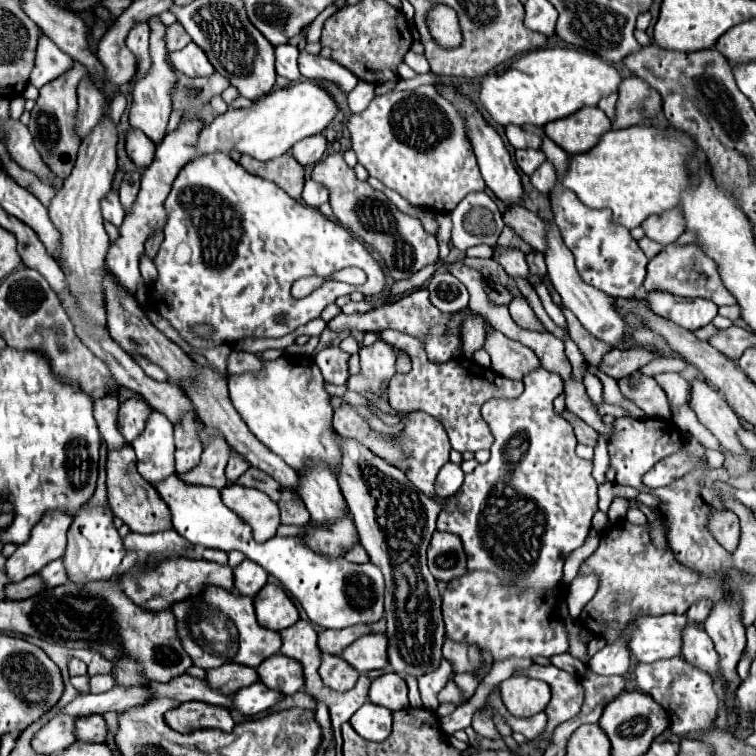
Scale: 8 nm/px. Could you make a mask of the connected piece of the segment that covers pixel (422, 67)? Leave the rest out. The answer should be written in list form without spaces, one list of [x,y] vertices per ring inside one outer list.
[[[410,51],[410,53],[406,55],[406,63],[408,63],[416,73],[428,73],[428,71],[430,71],[430,65],[428,65],[426,55],[418,55],[418,53]]]

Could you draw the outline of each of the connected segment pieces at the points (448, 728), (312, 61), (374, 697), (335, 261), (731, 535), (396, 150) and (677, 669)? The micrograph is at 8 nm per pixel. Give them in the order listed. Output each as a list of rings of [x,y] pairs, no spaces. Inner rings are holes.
[[[468,701],[464,705],[458,705],[450,715],[446,717],[440,717],[440,729],[446,733],[446,735],[452,735],[454,731],[460,731],[460,729],[466,729],[470,723],[472,723],[472,713],[476,711],[476,707]]]
[[[306,51],[300,55],[300,73],[310,81],[330,81],[338,85],[344,95],[348,95],[358,83],[346,67],[340,67],[338,63],[332,63],[332,59],[324,59],[320,55],[308,55]]]
[[[386,673],[372,681],[370,701],[392,711],[400,711],[408,707],[408,687],[404,677],[398,673]]]
[[[216,153],[216,155],[204,155],[204,159],[194,159],[190,163],[184,165],[184,169],[180,171],[180,175],[176,177],[174,185],[172,185],[172,191],[170,195],[166,197],[164,201],[164,207],[166,207],[166,213],[168,213],[168,221],[164,225],[164,241],[158,249],[158,255],[154,257],[154,265],[158,269],[158,277],[152,285],[148,285],[148,307],[152,311],[156,311],[158,315],[162,315],[178,333],[180,337],[190,343],[192,347],[196,349],[212,349],[212,347],[218,347],[218,345],[236,345],[236,341],[244,339],[244,337],[272,337],[272,339],[278,339],[278,337],[284,337],[288,333],[292,333],[294,329],[298,329],[300,325],[306,325],[308,321],[312,319],[318,319],[322,309],[330,303],[336,301],[336,297],[340,295],[348,295],[352,291],[360,291],[364,295],[376,295],[384,289],[384,271],[380,267],[380,263],[368,253],[368,249],[348,231],[344,229],[342,225],[326,219],[318,209],[312,209],[308,205],[302,205],[300,201],[294,201],[286,191],[282,191],[278,185],[266,181],[266,179],[260,179],[260,177],[254,177],[250,173],[244,171],[242,165],[238,165],[236,161],[232,161],[228,155],[224,153]],[[344,267],[360,267],[364,273],[366,273],[366,283],[360,285],[360,287],[354,287],[354,285],[348,285],[348,283],[340,283],[340,281],[334,281],[334,279],[328,279],[322,283],[322,287],[318,287],[316,291],[312,291],[308,297],[302,297],[302,299],[294,299],[292,293],[290,293],[290,287],[296,279],[300,277],[308,277],[308,275],[316,275],[316,277],[330,277],[334,271],[340,271]],[[198,323],[208,323],[214,327],[214,337],[212,339],[198,339],[194,337],[192,333],[192,325],[198,325]]]
[[[730,511],[714,513],[710,517],[710,525],[708,527],[712,527],[712,531],[716,535],[716,541],[720,541],[726,551],[734,551],[736,549],[736,541],[738,541],[736,515],[732,515]]]
[[[420,85],[412,91],[378,95],[366,107],[366,111],[348,119],[352,149],[358,157],[358,163],[364,165],[368,173],[380,179],[386,187],[398,191],[408,203],[438,213],[450,213],[468,193],[486,189],[484,179],[478,171],[472,143],[468,143],[468,135],[464,129],[466,123],[462,115],[446,97],[440,97],[436,85]]]
[[[682,655],[660,659],[656,663],[638,663],[634,669],[634,679],[638,689],[650,693],[654,701],[670,713],[672,735],[678,735],[680,739],[692,739],[712,727],[718,713],[718,695],[714,691],[714,681],[708,677],[708,673],[688,663]]]

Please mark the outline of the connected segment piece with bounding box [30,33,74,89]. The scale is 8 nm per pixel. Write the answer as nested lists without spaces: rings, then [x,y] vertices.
[[[40,35],[38,41],[38,51],[36,51],[36,65],[30,73],[30,83],[34,87],[42,87],[48,81],[60,77],[64,71],[68,71],[68,67],[72,67],[74,59],[70,55],[66,55],[60,47],[56,47],[56,43],[52,43],[52,39],[48,39],[48,35]]]

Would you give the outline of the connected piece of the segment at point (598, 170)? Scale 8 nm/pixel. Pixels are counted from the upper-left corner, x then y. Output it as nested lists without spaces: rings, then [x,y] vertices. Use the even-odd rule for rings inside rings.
[[[628,127],[608,131],[586,153],[570,155],[568,167],[556,177],[554,185],[570,189],[576,197],[594,209],[612,209],[612,221],[634,229],[648,215],[664,213],[678,205],[690,173],[684,167],[686,153],[694,149],[694,139],[682,131],[658,131],[656,127]]]

